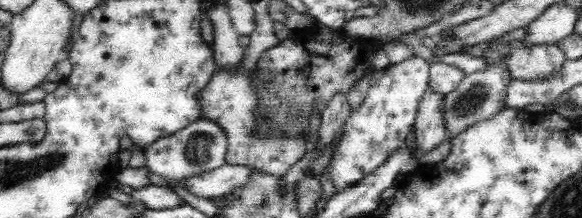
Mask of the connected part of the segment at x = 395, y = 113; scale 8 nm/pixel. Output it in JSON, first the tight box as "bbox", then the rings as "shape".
{"bbox":[329,55,429,189],"shape":[[[415,55],[413,59],[393,64],[387,77],[381,77],[377,85],[368,89],[361,109],[351,112],[351,117],[344,123],[343,135],[337,145],[339,151],[329,165],[329,175],[335,189],[349,188],[363,180],[383,164],[391,152],[404,146],[407,133],[412,131],[416,122],[420,97],[428,88],[429,69],[429,63]]]}

